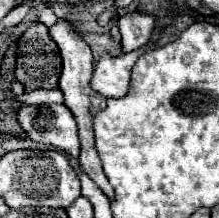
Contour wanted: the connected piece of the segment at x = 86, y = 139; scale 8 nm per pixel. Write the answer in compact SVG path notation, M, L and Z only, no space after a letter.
M59 21L57 25L51 27L51 37L53 41L59 45L61 49L61 57L63 57L63 73L61 73L61 79L59 79L59 89L63 91L65 95L65 105L69 107L69 111L73 113L77 125L79 125L79 139L81 139L81 155L79 155L79 165L81 169L97 183L97 187L109 197L109 199L115 199L113 195L113 187L111 183L107 181L105 173L103 173L103 167L101 167L101 159L97 155L97 149L95 149L95 137L93 137L93 115L99 113L101 109L105 109L105 103L107 99L103 95L97 95L97 91L91 89L91 77L93 77L93 69L95 69L95 63L93 63L93 55L91 55L91 49L89 45L83 41L83 37L75 31L69 29L69 23L67 21Z

